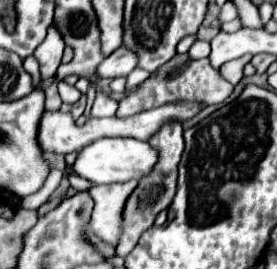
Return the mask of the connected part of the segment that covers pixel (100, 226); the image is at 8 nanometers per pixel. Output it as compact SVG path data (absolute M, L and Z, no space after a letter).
M136 180L118 184L118 188L90 188L90 194L96 202L92 212L90 230L112 248L118 246L122 236L122 222L124 222L124 206L128 196L138 186Z

